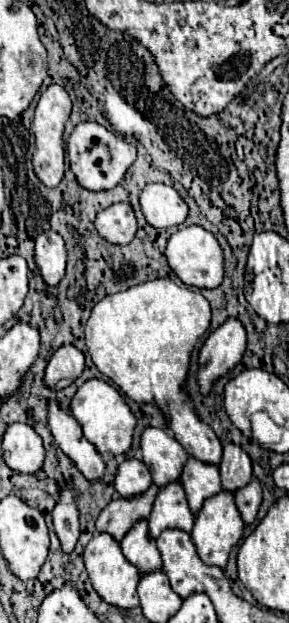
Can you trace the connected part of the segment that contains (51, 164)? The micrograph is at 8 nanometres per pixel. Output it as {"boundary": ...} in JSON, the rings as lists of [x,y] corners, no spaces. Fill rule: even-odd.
{"boundary":[[[50,85],[36,105],[36,115],[32,121],[32,133],[36,135],[36,151],[32,155],[32,165],[36,177],[46,187],[58,187],[58,183],[64,177],[64,125],[70,117],[72,101],[62,85]]]}

